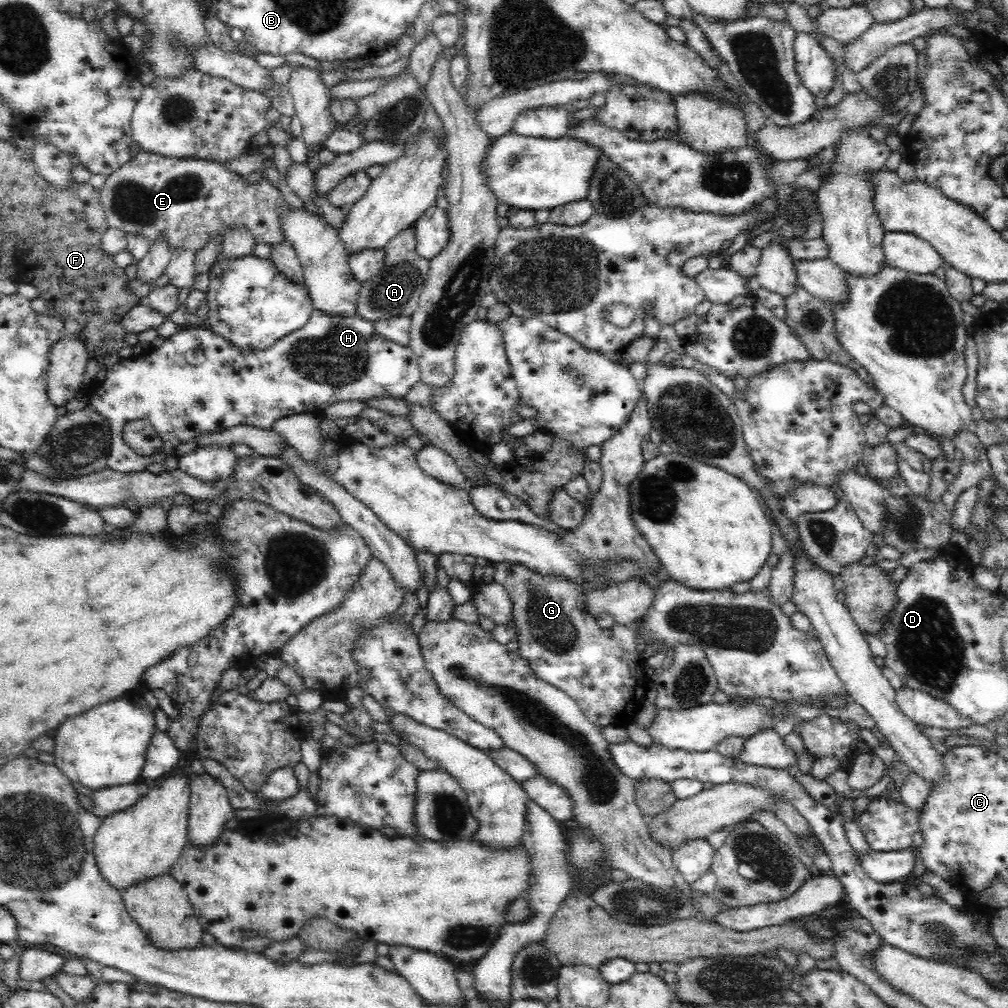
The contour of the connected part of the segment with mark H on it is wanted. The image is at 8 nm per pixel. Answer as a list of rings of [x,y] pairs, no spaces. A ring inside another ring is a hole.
[[[314,309],[308,322],[302,328],[294,330],[290,334],[280,338],[274,342],[272,346],[264,348],[264,350],[246,350],[243,352],[239,346],[231,344],[225,338],[216,334],[212,329],[190,328],[183,331],[176,332],[169,336],[160,346],[148,348],[144,353],[133,356],[129,359],[123,359],[121,363],[111,366],[107,369],[105,378],[102,382],[98,382],[90,392],[89,406],[97,410],[111,426],[111,449],[108,458],[108,469],[120,473],[134,473],[145,471],[147,467],[154,463],[166,463],[170,455],[174,453],[174,448],[177,444],[188,442],[192,438],[197,437],[198,434],[214,433],[216,430],[226,430],[238,424],[253,426],[259,429],[270,430],[273,424],[281,418],[293,414],[317,414],[323,413],[332,404],[338,404],[345,400],[356,400],[358,402],[366,402],[372,399],[379,399],[380,397],[392,397],[393,399],[404,398],[410,388],[416,386],[421,381],[421,374],[419,371],[418,359],[414,351],[408,346],[402,346],[398,342],[390,341],[380,336],[374,328],[373,323],[368,322],[366,319],[355,316],[329,316],[319,309]],[[137,419],[145,419],[151,422],[155,432],[161,438],[162,447],[158,453],[151,455],[137,456],[130,451],[129,446],[124,442],[122,430],[127,422]]]

